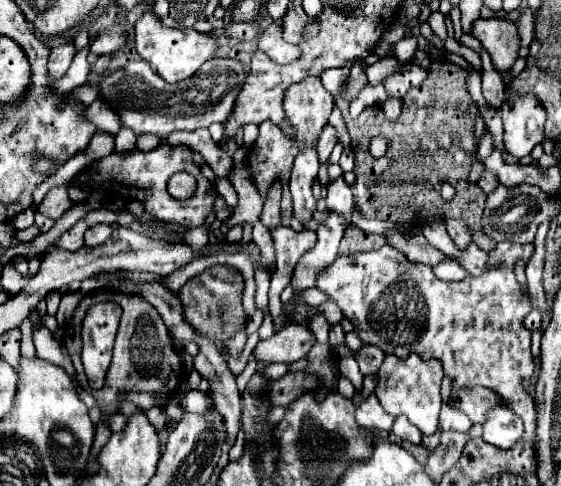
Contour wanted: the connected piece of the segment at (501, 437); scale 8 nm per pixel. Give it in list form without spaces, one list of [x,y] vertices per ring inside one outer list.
[[[504,406],[490,410],[482,428],[482,438],[498,448],[510,448],[522,436],[522,420]]]

